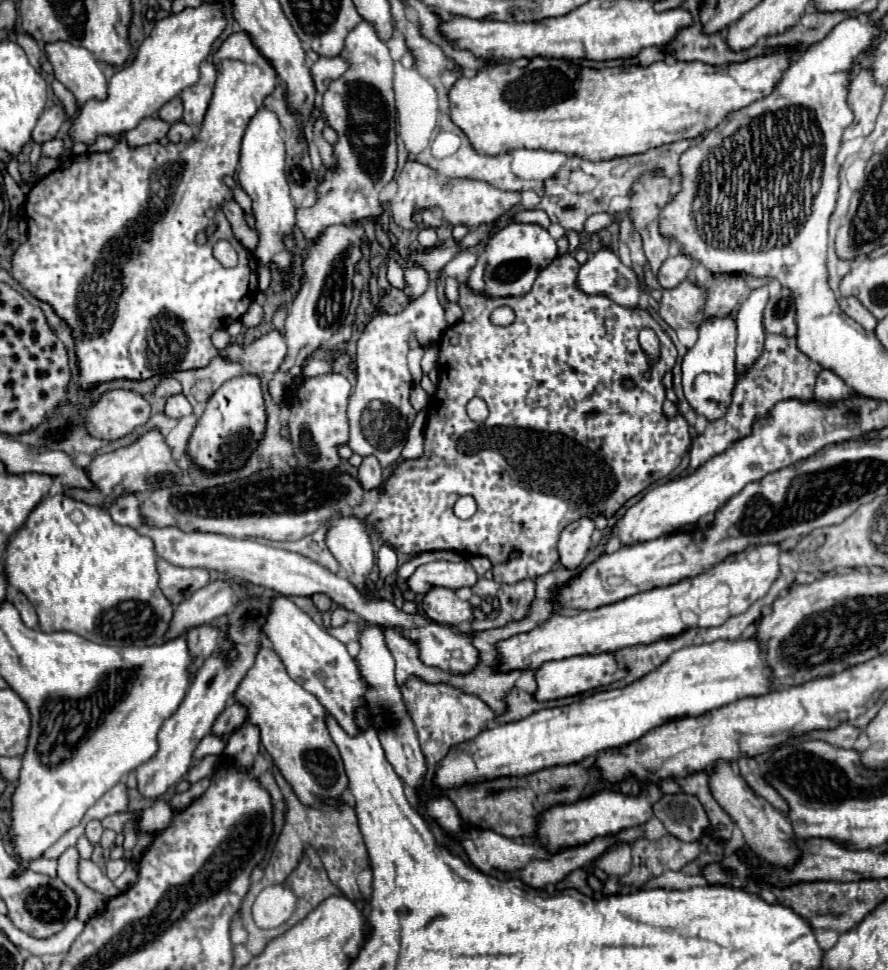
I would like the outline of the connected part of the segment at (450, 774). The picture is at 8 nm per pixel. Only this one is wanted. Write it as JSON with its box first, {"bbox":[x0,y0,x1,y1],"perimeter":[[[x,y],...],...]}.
{"bbox":[434,638,772,788],"perimeter":[[[758,638],[716,640],[710,644],[688,646],[674,652],[662,666],[624,688],[596,692],[568,706],[544,708],[524,720],[484,730],[472,744],[460,744],[460,748],[448,752],[434,782],[440,788],[456,788],[478,780],[528,776],[542,768],[590,760],[598,752],[626,746],[674,718],[702,716],[704,712],[728,706],[742,698],[764,696],[772,692],[772,682],[772,668],[766,662],[766,650]]]}

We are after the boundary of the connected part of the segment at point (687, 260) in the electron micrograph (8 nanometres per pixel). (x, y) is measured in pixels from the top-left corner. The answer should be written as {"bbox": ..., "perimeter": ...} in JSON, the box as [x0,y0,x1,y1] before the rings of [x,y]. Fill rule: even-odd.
{"bbox":[658,252,694,288],"perimeter":[[[674,252],[672,256],[668,256],[658,272],[658,282],[662,284],[662,288],[674,288],[680,282],[686,280],[688,270],[694,266],[694,260],[684,254],[684,252]]]}

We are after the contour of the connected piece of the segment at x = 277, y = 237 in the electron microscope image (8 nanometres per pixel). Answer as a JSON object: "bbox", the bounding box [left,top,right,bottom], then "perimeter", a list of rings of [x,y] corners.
{"bbox":[238,108,296,270],"perimeter":[[[260,108],[242,138],[242,150],[240,150],[240,172],[238,182],[242,190],[252,198],[252,208],[256,214],[256,230],[260,236],[260,244],[254,252],[258,264],[278,264],[282,270],[288,270],[292,264],[292,254],[284,248],[282,236],[292,234],[292,228],[296,224],[296,208],[292,204],[288,182],[284,174],[284,140],[282,140],[282,126],[278,122],[278,116],[272,110]]]}

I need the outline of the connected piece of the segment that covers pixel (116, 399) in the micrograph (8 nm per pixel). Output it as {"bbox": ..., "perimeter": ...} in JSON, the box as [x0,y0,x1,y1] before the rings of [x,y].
{"bbox":[84,390,150,440],"perimeter":[[[112,390],[84,410],[88,430],[92,436],[102,440],[118,440],[150,418],[150,404],[140,394],[128,390]]]}

